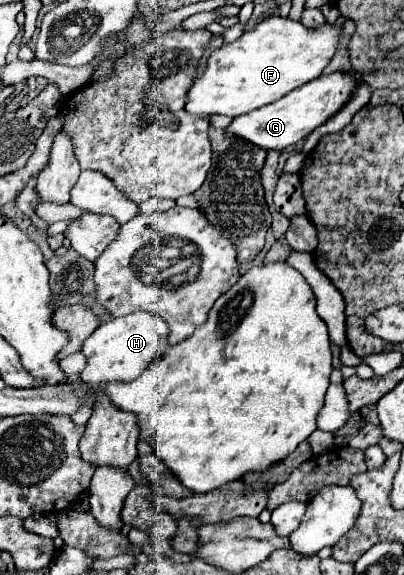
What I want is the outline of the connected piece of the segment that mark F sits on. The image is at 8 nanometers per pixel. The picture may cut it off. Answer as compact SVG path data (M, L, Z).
M271 16L255 28L245 30L235 42L223 44L211 52L205 72L197 76L187 90L185 110L193 116L223 114L235 118L271 104L293 88L321 76L335 54L339 34L341 28L331 24L307 30L301 22L293 22L291 18Z

